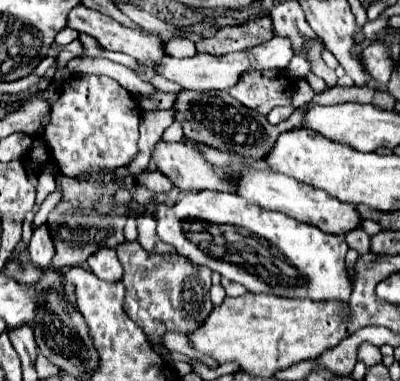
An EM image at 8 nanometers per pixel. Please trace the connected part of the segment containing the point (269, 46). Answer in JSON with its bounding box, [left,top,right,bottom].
[153,37,293,91]

